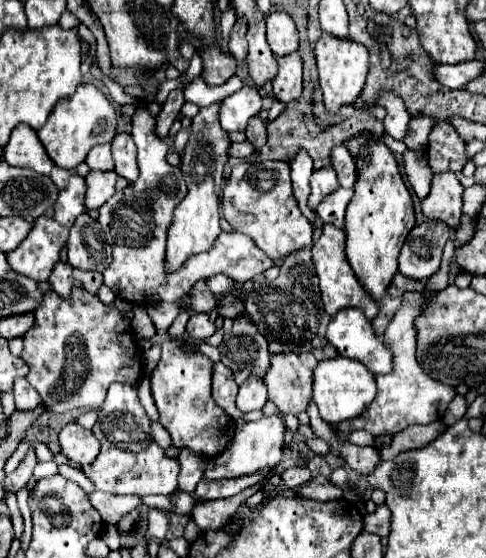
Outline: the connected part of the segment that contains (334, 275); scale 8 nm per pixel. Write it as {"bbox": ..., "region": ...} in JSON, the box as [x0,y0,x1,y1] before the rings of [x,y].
{"bbox":[313,224,379,320],"region":[[[333,224],[323,226],[321,238],[313,244],[313,264],[315,272],[319,276],[319,288],[321,288],[321,298],[323,298],[323,308],[329,316],[335,316],[343,308],[361,308],[365,312],[367,320],[373,320],[379,314],[379,304],[377,300],[359,284],[357,276],[353,274],[347,256],[345,256],[345,230],[335,228]]]}

